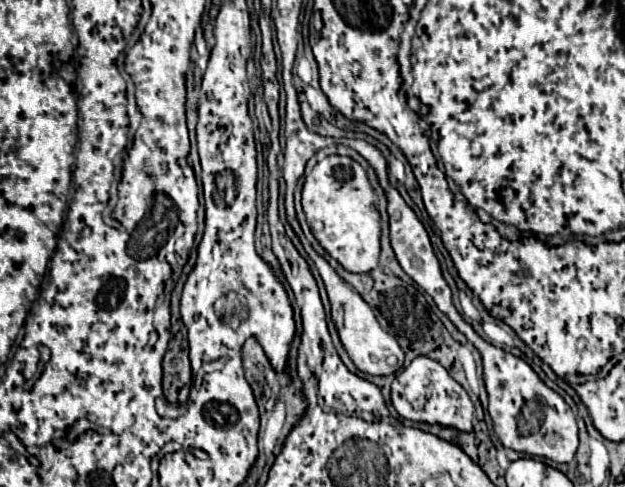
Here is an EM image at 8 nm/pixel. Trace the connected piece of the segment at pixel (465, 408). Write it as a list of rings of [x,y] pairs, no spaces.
[[[417,357],[405,367],[391,385],[391,401],[397,413],[403,419],[417,423],[431,423],[441,427],[451,427],[463,433],[473,431],[473,415],[475,407],[467,395],[467,391],[445,371],[443,365],[429,357]]]

